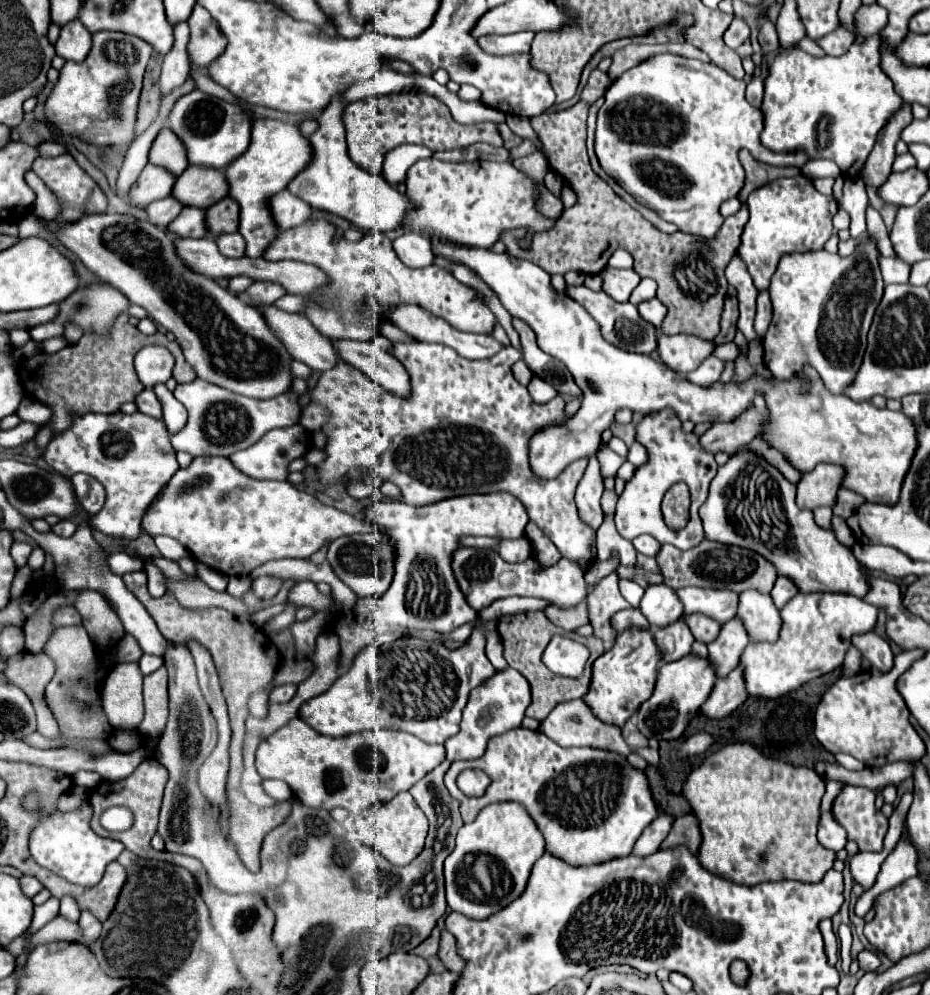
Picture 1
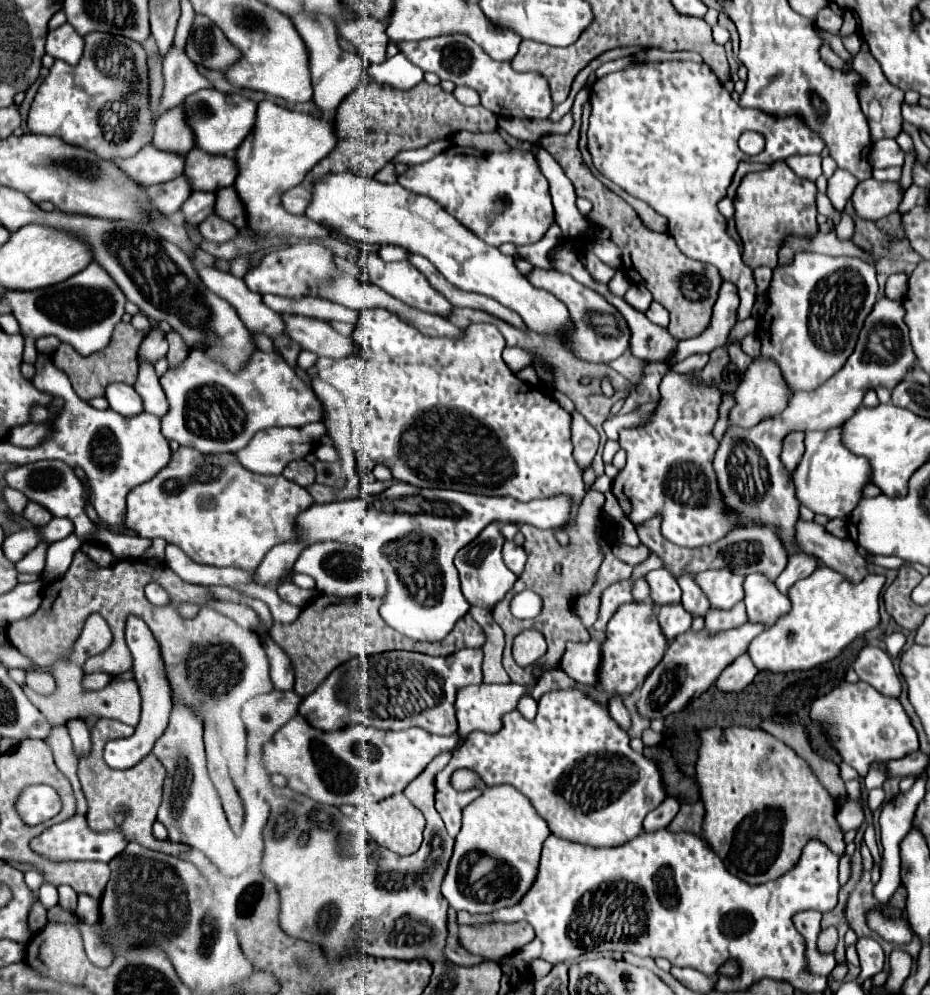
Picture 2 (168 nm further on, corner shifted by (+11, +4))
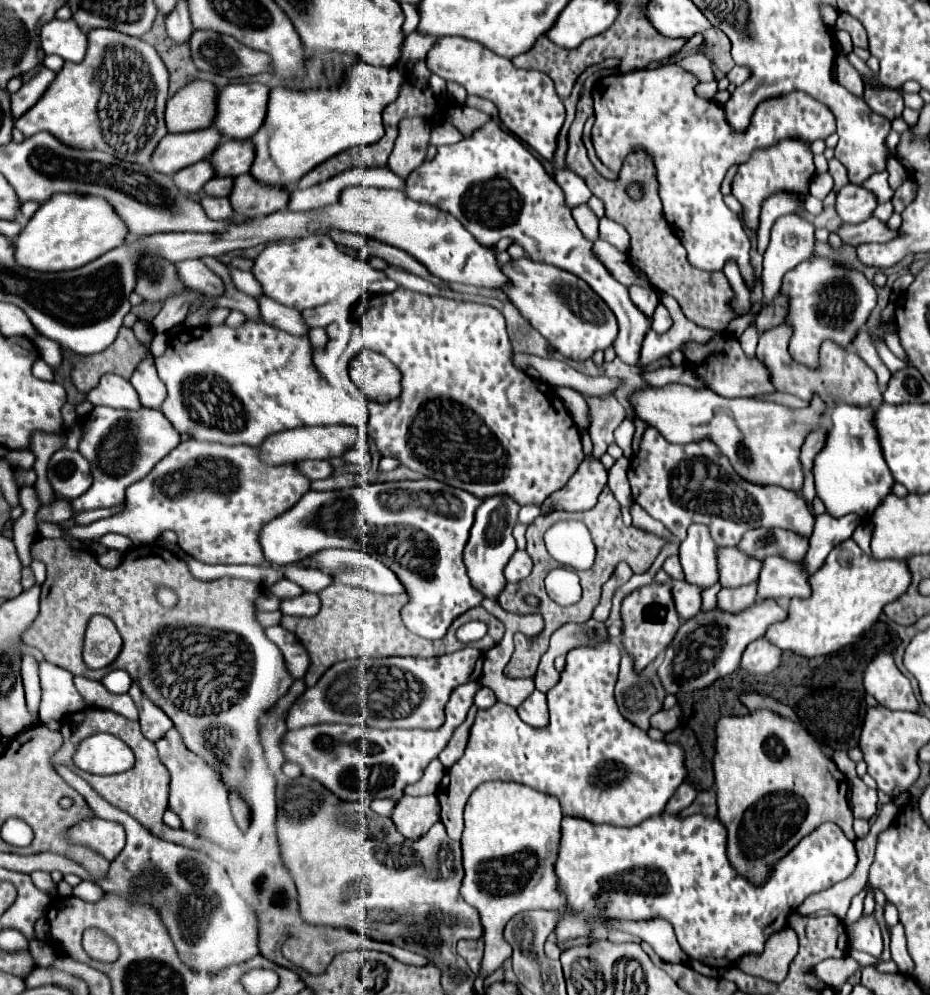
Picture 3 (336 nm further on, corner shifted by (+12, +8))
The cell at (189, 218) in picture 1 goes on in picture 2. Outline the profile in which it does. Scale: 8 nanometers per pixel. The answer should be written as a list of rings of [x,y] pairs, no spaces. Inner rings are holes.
[[[194,191],[182,205],[180,213],[184,217],[186,223],[190,225],[200,225],[212,211],[214,211],[214,201],[216,201],[216,193],[202,193],[202,191]]]

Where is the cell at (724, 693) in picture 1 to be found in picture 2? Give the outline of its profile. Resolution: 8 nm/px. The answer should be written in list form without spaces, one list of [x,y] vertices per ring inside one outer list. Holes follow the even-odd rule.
[[[742,655],[734,661],[734,665],[726,667],[722,671],[722,675],[718,677],[716,685],[722,689],[722,691],[742,691],[746,685],[752,683],[752,679],[756,677],[758,669],[756,665],[750,661],[750,655]]]

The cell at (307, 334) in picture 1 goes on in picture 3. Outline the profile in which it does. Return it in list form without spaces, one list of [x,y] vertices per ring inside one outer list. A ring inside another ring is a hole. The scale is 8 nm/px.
[[[199,259],[179,261],[177,273],[181,275],[181,281],[185,281],[185,287],[195,289],[207,297],[221,297],[223,295],[223,279],[215,275],[211,269],[207,269]]]

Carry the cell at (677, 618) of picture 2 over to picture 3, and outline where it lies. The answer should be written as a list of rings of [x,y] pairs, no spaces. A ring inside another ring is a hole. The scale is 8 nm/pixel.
[[[673,581],[671,593],[677,613],[683,621],[693,619],[701,611],[701,589],[697,589],[695,585],[685,585],[685,581]]]

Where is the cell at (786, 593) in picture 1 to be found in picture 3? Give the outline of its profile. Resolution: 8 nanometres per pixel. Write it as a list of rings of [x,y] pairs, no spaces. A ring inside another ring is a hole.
[[[829,513],[819,515],[809,541],[809,549],[801,561],[805,571],[815,573],[827,559],[829,551],[853,535],[859,521],[861,519],[857,515],[845,515],[845,517],[831,517]]]

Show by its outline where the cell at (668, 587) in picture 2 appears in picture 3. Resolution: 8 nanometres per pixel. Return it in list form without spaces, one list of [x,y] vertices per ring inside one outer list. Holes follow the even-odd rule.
[[[673,555],[673,557],[669,557],[665,563],[663,563],[663,571],[671,577],[671,579],[683,579],[683,573],[681,573],[681,565],[679,565],[679,561],[677,561],[677,555]]]

